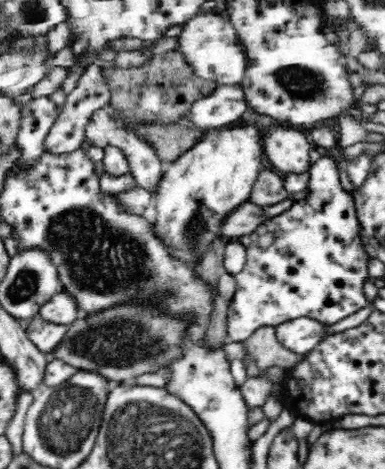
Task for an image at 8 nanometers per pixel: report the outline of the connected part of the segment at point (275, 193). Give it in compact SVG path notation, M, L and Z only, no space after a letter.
M271 166L263 167L254 180L247 200L260 206L280 203L289 196L284 189L282 178L283 174L272 169Z

